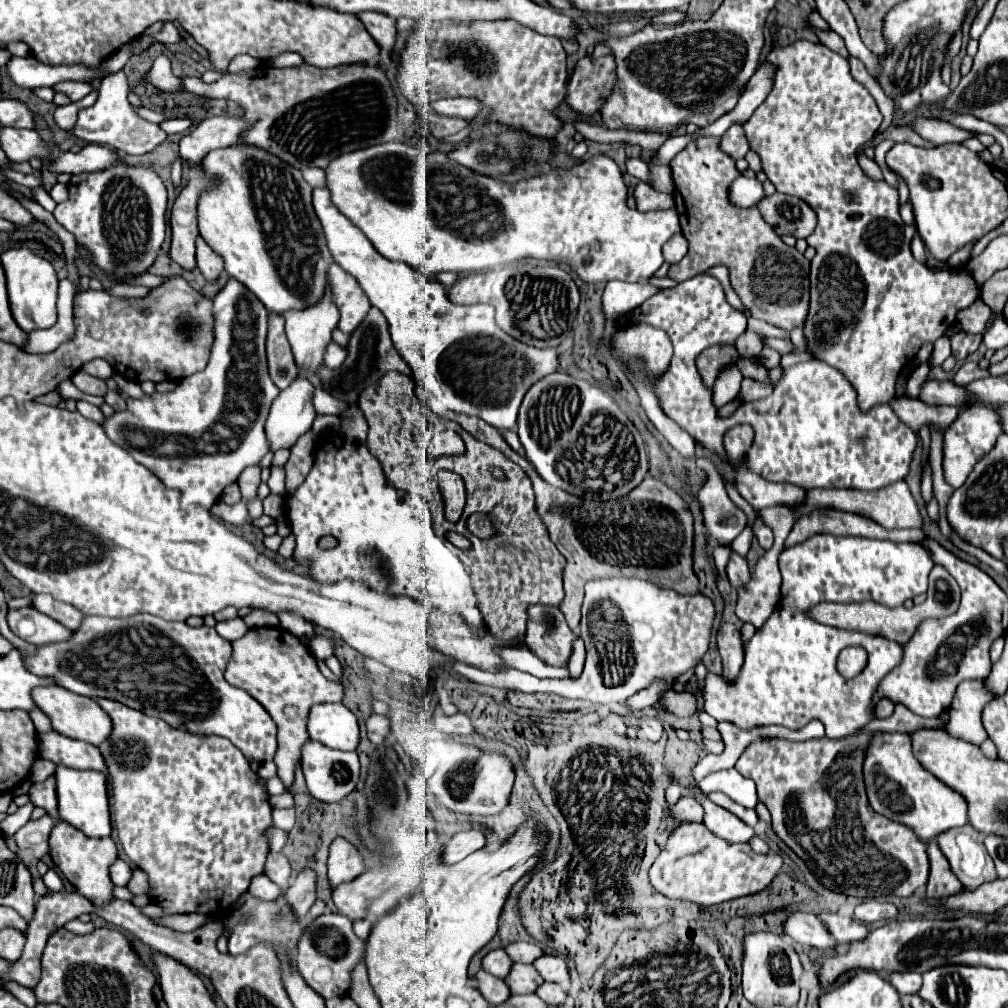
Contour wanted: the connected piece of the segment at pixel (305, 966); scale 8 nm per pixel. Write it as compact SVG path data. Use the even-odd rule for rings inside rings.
M327 912L311 920L303 934L301 940L297 942L297 968L305 982L323 998L333 998L333 996L345 996L349 990L349 972L351 968L359 962L363 956L363 940L359 940L353 932L351 922L337 914L337 912Z

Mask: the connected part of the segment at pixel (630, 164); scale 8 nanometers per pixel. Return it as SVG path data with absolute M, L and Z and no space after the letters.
M639 158L627 160L627 172L629 172L631 176L639 178L641 182L651 184L651 172L649 172L649 166L647 166L643 160L639 160Z

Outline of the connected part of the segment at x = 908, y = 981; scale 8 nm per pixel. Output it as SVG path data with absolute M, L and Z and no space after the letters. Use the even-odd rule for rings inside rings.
M891 972L889 982L901 996L905 994L915 994L921 988L921 974L917 972Z

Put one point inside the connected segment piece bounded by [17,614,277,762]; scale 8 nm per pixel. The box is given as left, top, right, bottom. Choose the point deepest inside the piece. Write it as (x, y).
(168, 670)

